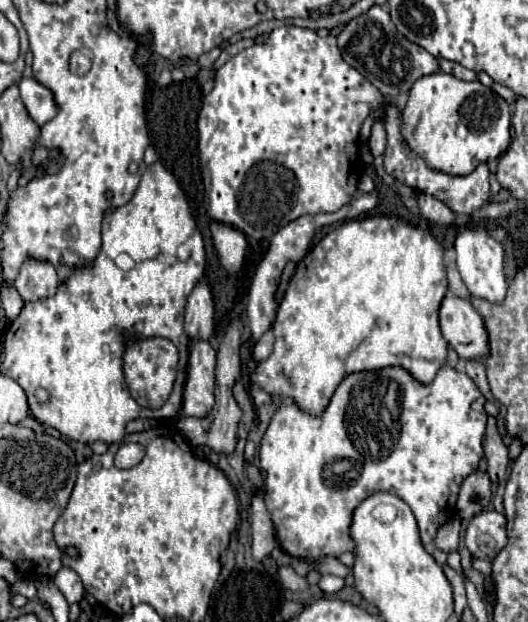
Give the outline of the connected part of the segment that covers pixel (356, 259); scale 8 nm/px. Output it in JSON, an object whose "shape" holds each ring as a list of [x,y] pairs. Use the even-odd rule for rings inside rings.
{"shape":[[[366,216],[366,218],[358,218],[358,220],[346,220],[342,222],[342,226],[336,226],[334,230],[330,230],[300,262],[298,268],[294,272],[294,276],[288,282],[288,288],[284,292],[284,298],[278,304],[278,312],[276,312],[276,320],[272,324],[272,332],[274,332],[274,350],[272,354],[258,362],[254,358],[250,358],[250,362],[246,364],[246,374],[250,378],[252,384],[262,386],[264,392],[268,394],[276,394],[276,396],[284,396],[284,398],[292,398],[298,408],[310,416],[320,416],[334,390],[338,388],[338,384],[354,372],[364,372],[364,370],[380,370],[386,366],[400,366],[404,370],[408,370],[412,374],[412,378],[420,384],[430,384],[436,376],[436,372],[440,370],[440,366],[446,362],[446,350],[448,344],[440,332],[438,326],[438,308],[440,308],[440,300],[446,296],[448,290],[448,280],[446,280],[446,268],[444,268],[444,252],[442,246],[434,240],[434,236],[422,228],[410,226],[408,222],[400,222],[396,218],[388,218],[388,216]]]}

